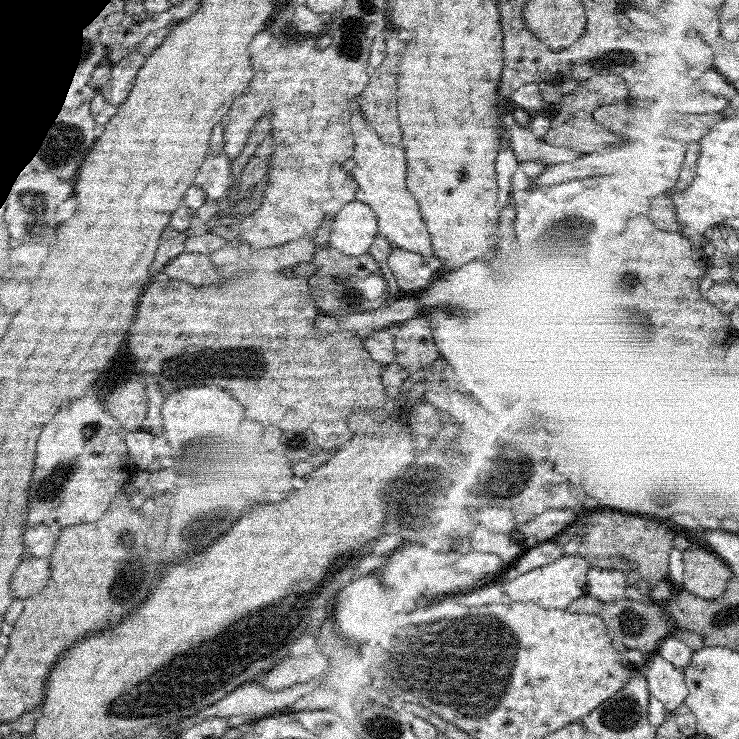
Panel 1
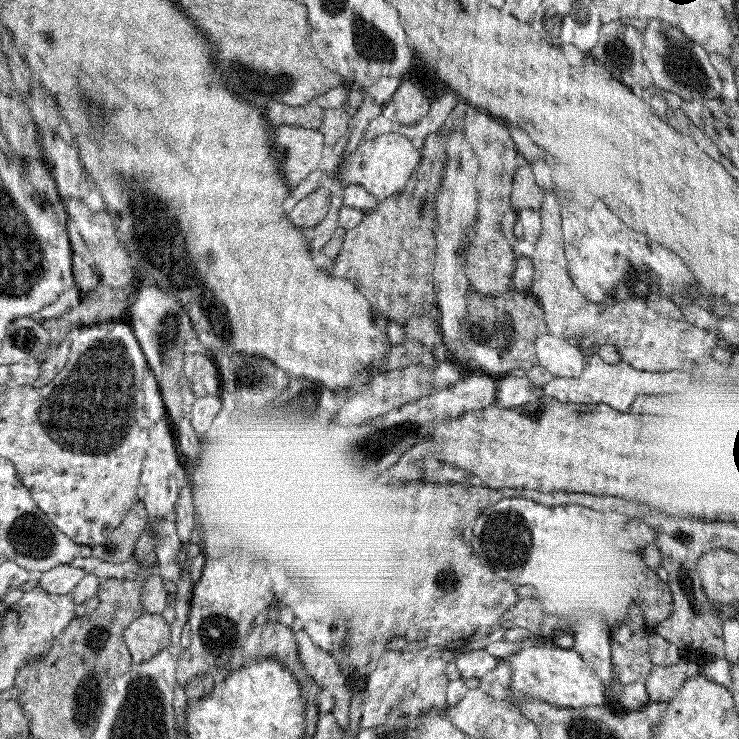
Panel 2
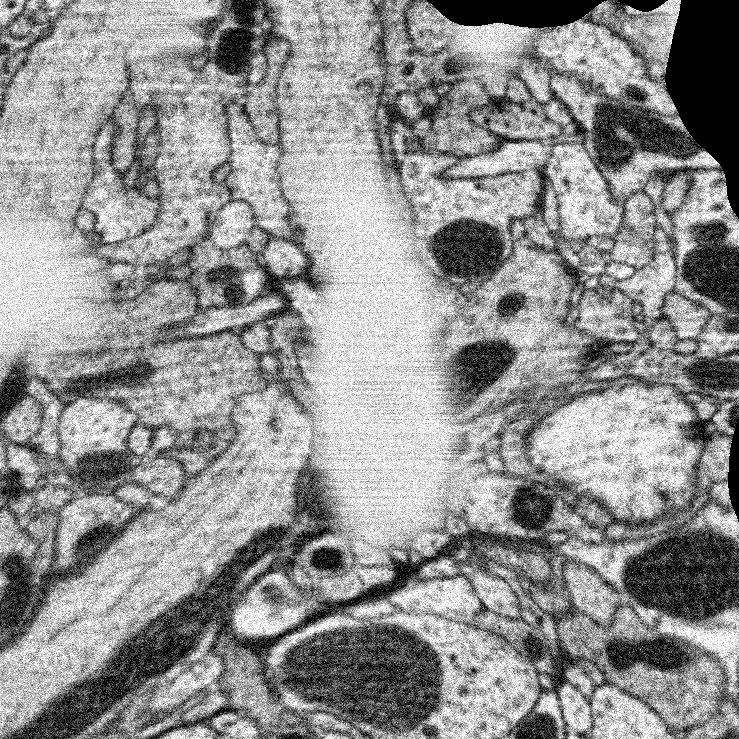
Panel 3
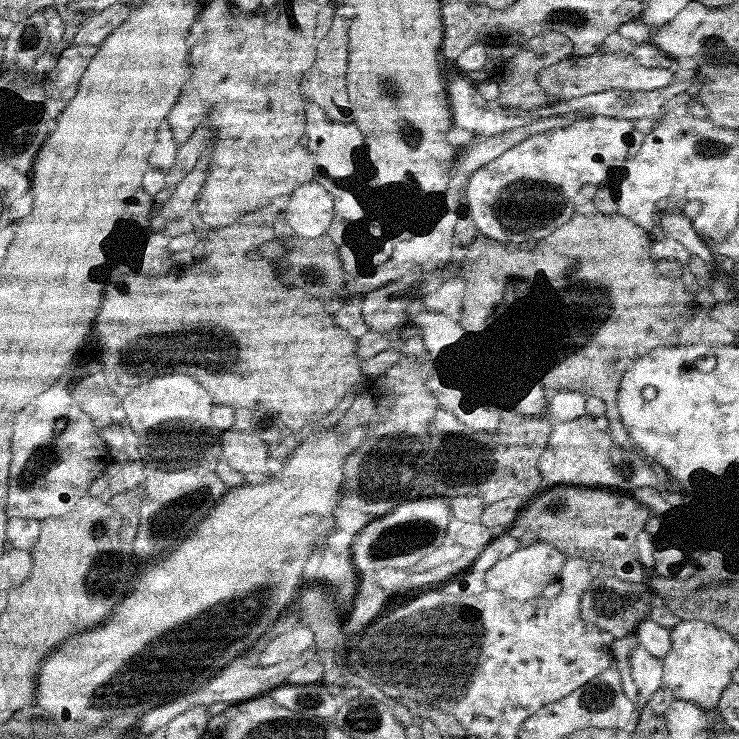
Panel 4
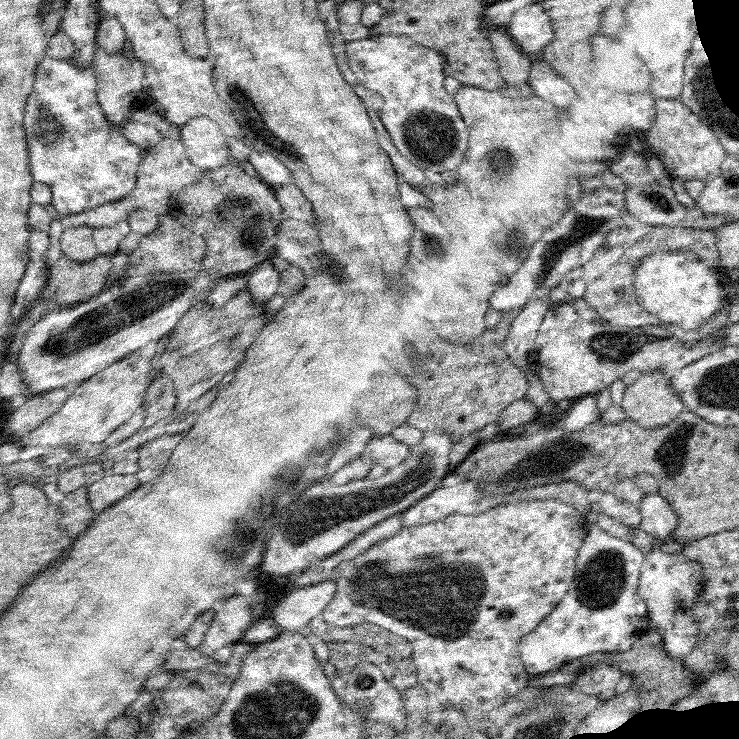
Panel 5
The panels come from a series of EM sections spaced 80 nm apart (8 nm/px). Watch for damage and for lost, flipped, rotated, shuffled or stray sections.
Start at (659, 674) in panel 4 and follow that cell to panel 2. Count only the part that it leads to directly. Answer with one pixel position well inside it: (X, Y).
(61, 580)

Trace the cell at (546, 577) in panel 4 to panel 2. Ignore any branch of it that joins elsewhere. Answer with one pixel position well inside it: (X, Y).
(161, 480)

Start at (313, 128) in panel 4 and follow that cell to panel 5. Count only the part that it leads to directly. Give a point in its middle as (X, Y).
(183, 87)

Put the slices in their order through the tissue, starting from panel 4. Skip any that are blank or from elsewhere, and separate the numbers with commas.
4, 1, 3, 2, 5

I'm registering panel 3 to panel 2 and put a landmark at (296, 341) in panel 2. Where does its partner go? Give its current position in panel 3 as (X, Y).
(291, 452)

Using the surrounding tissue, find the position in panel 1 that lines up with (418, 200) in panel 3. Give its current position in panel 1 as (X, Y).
(527, 201)

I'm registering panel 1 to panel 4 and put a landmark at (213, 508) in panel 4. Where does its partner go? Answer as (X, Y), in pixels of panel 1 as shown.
(239, 523)

